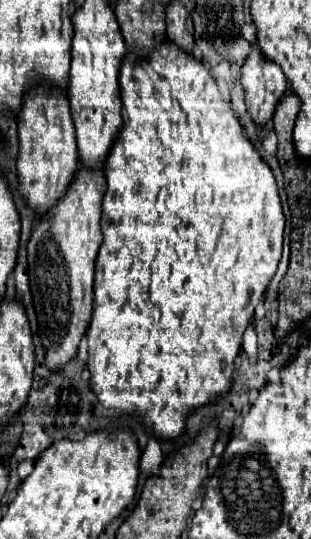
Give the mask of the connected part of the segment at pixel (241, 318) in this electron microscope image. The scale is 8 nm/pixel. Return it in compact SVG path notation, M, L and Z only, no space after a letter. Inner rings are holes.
M164 39L156 51L152 51L152 61L128 51L120 69L120 99L122 99L122 127L118 137L104 161L104 173L108 181L108 191L104 195L102 211L102 235L104 241L96 259L94 277L94 311L88 327L88 369L92 373L92 391L98 395L94 407L96 415L124 415L136 413L146 425L154 429L158 439L174 439L184 431L184 419L190 409L210 403L216 395L224 395L230 389L234 359L240 353L242 333L250 323L254 309L266 291L270 279L276 273L282 255L282 235L284 235L284 213L278 195L276 177L270 165L262 159L254 143L248 139L246 129L234 115L232 105L220 95L216 79L210 75L206 65L198 61L192 53L182 51L170 39Z

